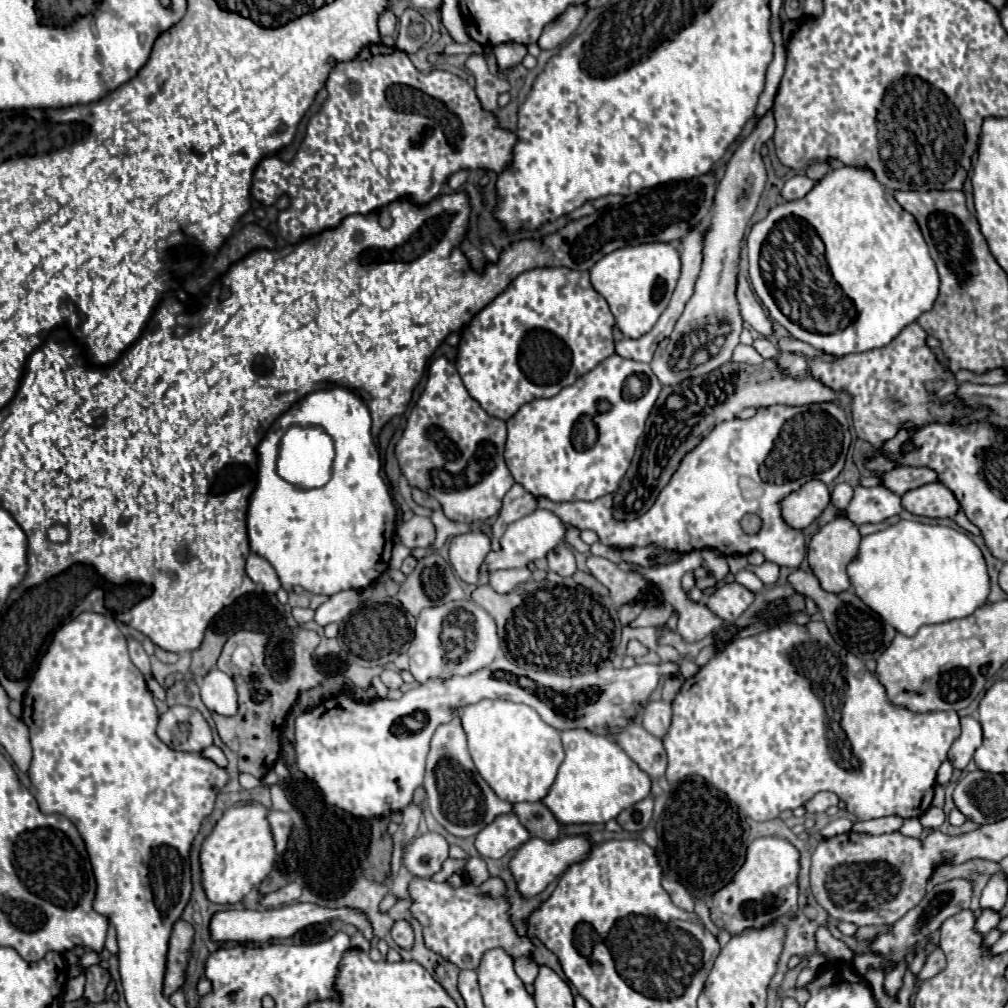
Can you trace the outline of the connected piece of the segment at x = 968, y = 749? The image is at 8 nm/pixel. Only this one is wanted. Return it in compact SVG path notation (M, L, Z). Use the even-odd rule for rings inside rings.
M973 717L961 719L961 735L949 749L949 761L955 769L965 769L981 745L981 725Z

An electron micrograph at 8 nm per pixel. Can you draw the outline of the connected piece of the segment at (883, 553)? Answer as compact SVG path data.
M899 521L863 537L847 575L855 595L907 637L923 625L969 617L987 603L991 591L985 557L965 533L919 521Z

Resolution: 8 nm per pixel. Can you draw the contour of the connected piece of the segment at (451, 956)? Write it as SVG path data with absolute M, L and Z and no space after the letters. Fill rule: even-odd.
M491 877L487 879L481 889L465 883L459 889L453 889L449 883L435 883L431 879L413 879L409 885L411 891L411 911L423 925L425 945L445 957L447 961L455 963L459 969L475 969L479 965L481 955L487 949L503 947L511 957L531 955L533 945L529 937L517 937L511 919L507 915L509 903L503 899L505 885L501 879ZM483 893L489 893L483 897Z

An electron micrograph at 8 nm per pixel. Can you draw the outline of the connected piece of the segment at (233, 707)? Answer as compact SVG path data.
M211 669L199 683L201 699L209 711L219 715L235 715L237 713L237 691L233 679L219 671Z

